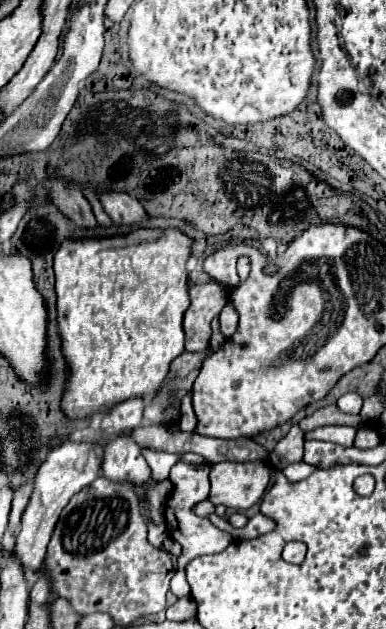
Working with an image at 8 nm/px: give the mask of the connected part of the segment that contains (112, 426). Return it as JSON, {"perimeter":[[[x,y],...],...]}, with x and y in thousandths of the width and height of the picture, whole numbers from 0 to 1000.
{"perimeter":[[[345,633],[329,639],[308,639],[308,645],[293,645],[267,671],[262,680],[267,684],[293,684],[293,687],[313,687],[319,680],[355,680],[365,674],[370,665],[370,649],[376,649],[376,636],[370,633]]]}

